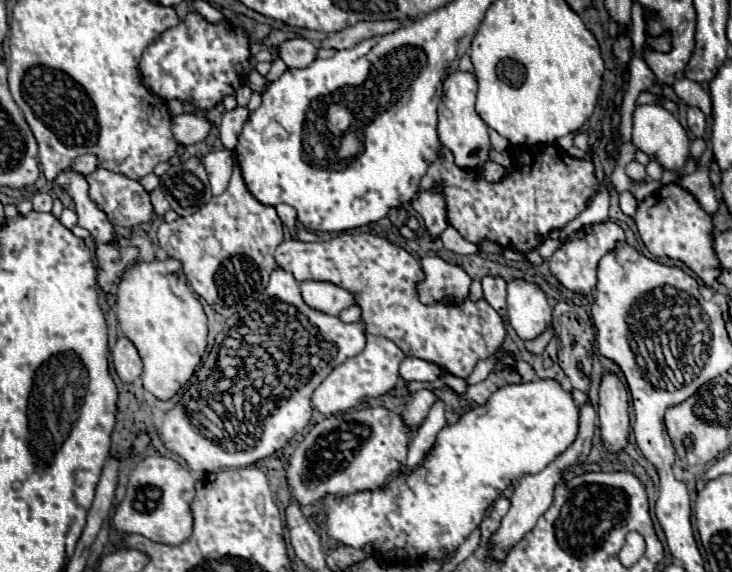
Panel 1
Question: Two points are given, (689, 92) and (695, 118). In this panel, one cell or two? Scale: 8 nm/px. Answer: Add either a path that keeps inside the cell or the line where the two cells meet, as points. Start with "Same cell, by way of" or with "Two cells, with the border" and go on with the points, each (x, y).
Two cells, with the border (685, 107), (699, 107), (699, 109), (701, 109), (701, 111), (703, 111), (703, 113), (706, 115), (706, 122), (708, 125)

